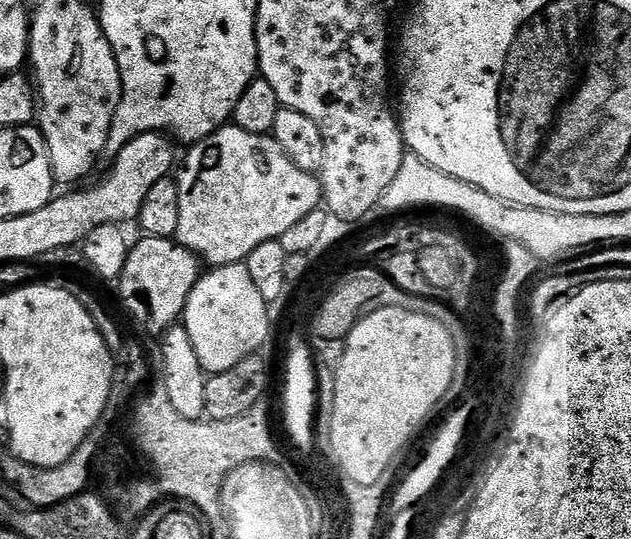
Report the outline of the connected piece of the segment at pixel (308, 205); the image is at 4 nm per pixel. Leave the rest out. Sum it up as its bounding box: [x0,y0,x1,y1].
[176,126,323,268]

